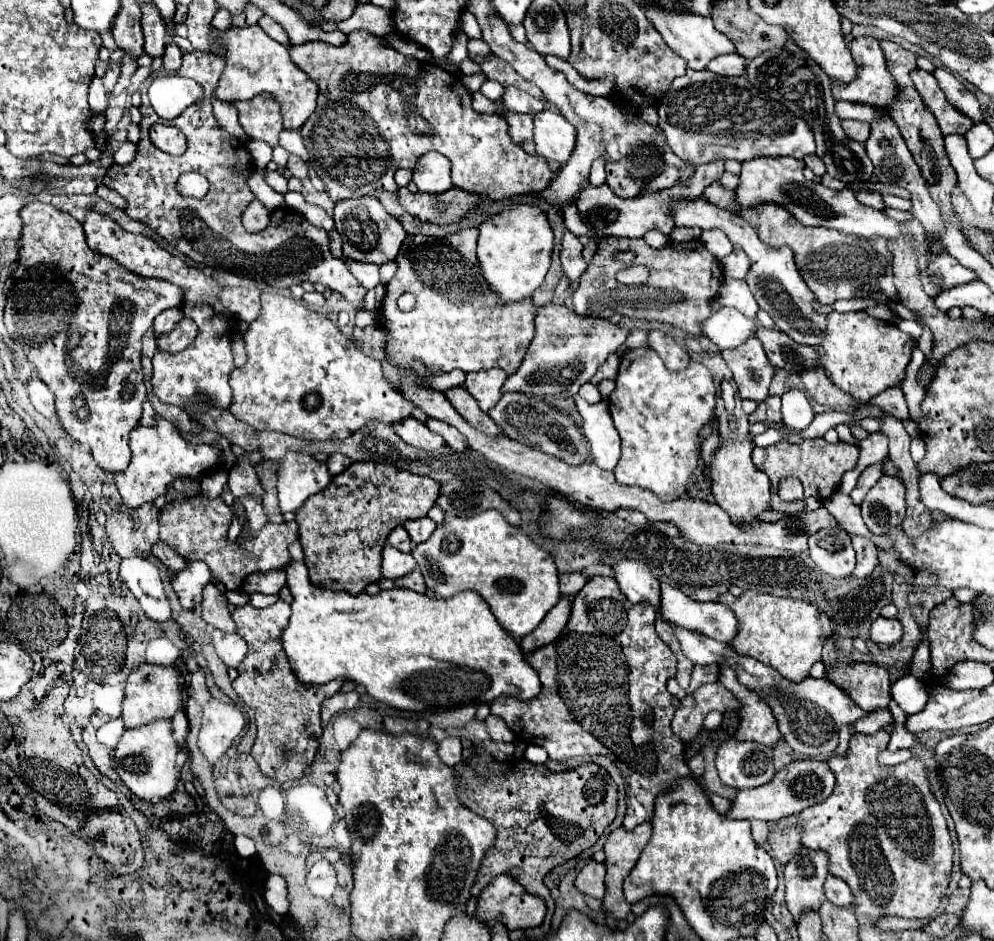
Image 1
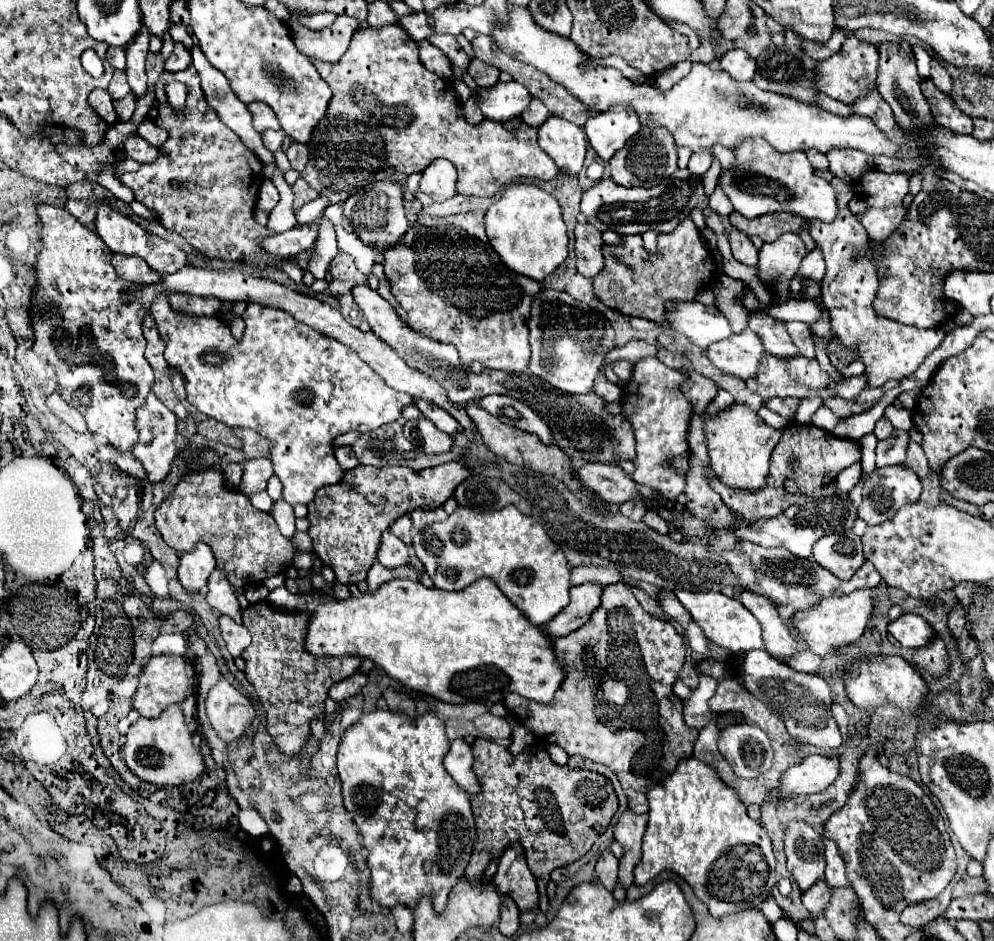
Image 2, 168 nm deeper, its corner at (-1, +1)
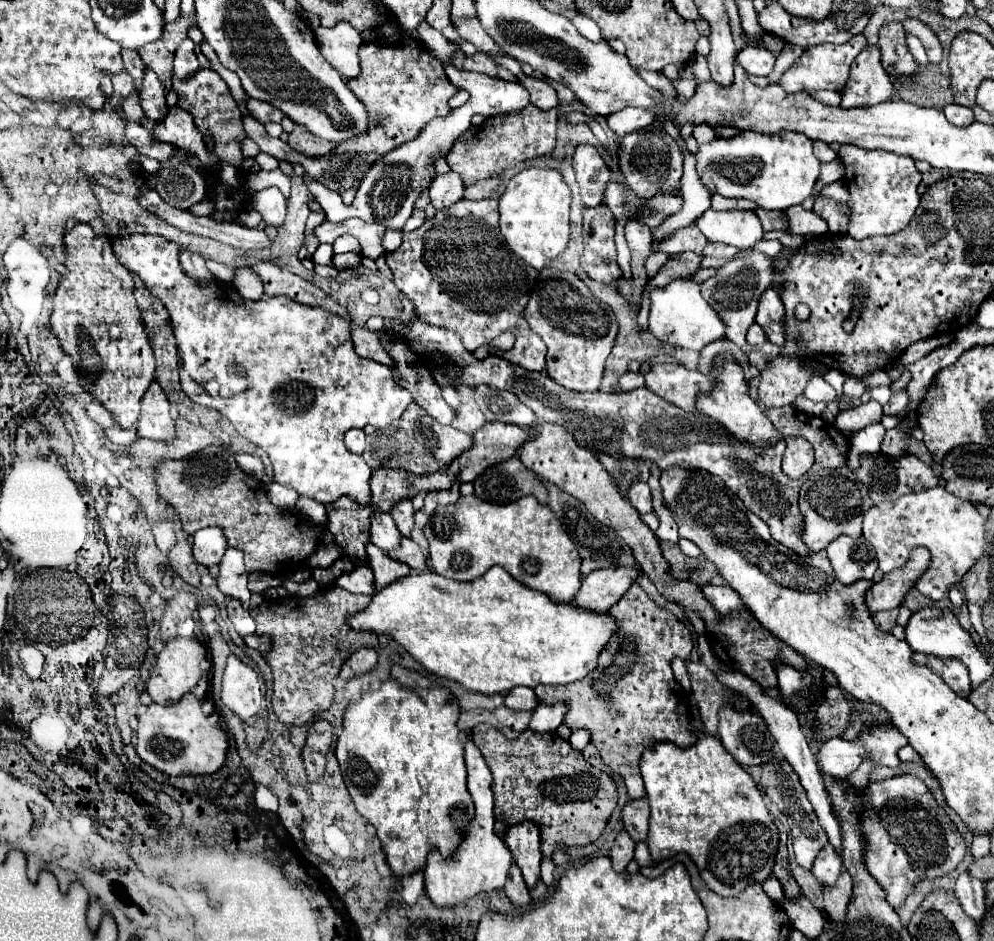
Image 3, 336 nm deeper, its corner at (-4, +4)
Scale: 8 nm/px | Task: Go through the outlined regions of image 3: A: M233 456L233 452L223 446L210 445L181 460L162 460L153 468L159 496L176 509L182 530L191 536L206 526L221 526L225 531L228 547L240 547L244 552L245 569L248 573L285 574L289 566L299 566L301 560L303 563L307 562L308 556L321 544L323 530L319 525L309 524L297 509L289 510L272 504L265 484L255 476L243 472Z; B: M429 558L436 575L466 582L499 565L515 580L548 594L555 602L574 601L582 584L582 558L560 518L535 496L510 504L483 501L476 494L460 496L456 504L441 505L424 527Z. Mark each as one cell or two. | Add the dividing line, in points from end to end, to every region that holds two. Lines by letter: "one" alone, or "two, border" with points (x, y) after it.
A: one
B: one

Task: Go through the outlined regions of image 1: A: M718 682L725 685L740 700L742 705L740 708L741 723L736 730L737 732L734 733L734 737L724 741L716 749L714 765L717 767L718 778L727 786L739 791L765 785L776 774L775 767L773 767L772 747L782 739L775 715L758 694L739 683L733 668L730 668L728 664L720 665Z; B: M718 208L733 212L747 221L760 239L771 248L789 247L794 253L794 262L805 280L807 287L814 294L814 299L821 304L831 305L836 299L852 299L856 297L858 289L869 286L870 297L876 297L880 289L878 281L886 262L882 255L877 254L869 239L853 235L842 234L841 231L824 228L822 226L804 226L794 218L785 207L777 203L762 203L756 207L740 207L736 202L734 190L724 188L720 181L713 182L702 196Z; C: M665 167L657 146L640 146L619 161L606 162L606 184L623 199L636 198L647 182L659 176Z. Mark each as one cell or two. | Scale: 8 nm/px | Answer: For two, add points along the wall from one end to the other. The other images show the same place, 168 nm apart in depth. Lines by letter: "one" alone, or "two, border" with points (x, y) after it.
A: two, border (733, 737), (740, 740), (750, 739), (758, 741), (771, 747)
B: one
C: one

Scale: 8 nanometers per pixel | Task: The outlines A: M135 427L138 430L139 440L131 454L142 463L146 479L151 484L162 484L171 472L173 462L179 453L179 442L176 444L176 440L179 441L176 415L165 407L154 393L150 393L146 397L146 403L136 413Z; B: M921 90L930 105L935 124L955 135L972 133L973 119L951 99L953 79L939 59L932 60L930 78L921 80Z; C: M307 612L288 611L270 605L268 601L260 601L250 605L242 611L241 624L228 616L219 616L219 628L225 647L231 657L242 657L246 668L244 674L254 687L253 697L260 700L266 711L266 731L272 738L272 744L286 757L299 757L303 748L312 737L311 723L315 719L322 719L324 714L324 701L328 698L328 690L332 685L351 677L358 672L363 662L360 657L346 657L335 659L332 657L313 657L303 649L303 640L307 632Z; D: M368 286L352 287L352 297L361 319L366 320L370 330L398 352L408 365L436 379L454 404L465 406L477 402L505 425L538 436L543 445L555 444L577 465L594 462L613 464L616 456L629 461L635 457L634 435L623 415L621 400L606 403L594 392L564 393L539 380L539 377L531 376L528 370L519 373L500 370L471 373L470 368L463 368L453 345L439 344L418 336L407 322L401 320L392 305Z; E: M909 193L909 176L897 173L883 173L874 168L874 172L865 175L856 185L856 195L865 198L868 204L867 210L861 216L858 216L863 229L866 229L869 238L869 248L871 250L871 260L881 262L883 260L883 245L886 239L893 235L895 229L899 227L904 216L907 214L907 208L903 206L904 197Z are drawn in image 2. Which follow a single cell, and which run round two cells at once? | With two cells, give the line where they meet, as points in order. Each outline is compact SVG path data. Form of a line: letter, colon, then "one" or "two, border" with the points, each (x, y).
A: one
B: two, border (929, 79), (940, 89), (950, 96)
C: two, border (240, 624), (250, 633), (250, 641), (241, 653), (241, 656)
D: two, border (477, 402), (487, 394), (492, 393), (505, 394), (523, 400), (552, 431), (555, 443)
E: one

